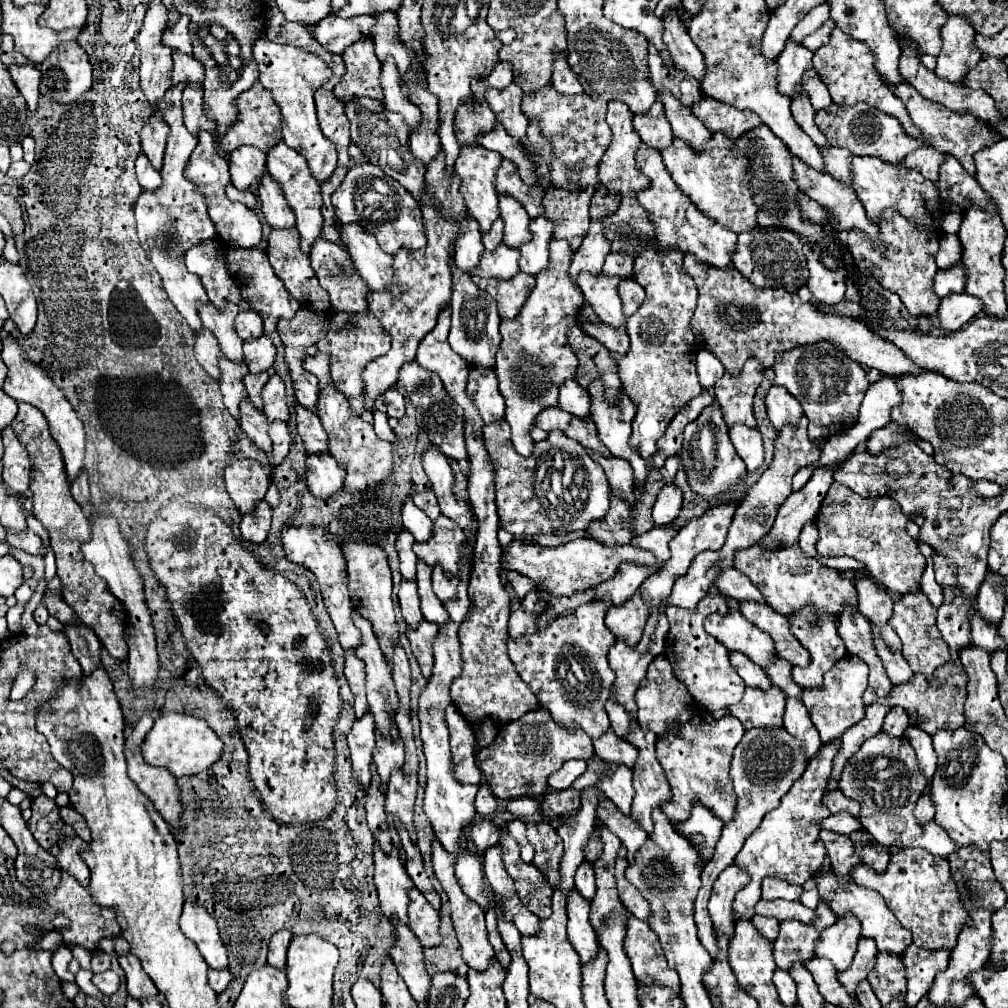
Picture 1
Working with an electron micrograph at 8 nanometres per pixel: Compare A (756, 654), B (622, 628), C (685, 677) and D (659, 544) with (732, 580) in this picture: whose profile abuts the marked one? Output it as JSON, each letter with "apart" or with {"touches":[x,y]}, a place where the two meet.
{"A":{"touches":[733,599]},"B":"apart","C":{"touches":[720,590]},"D":"apart"}

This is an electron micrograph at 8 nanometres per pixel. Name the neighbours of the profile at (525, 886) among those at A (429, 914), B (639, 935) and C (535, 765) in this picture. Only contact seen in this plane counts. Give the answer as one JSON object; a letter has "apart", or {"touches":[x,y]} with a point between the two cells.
{"A":"apart","B":"apart","C":"apart"}

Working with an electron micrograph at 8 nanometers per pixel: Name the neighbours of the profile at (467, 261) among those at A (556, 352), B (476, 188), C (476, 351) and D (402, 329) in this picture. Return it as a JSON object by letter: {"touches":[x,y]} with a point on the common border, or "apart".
{"A":"apart","B":{"touches":[477,222]},"C":{"touches":[460,271]},"D":{"touches":[459,236]}}

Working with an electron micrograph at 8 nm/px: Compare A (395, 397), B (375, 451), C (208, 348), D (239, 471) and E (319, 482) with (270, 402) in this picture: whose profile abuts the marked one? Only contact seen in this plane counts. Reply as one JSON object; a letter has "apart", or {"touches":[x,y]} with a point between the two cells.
{"A":"apart","B":"apart","C":"apart","D":"apart","E":"apart"}

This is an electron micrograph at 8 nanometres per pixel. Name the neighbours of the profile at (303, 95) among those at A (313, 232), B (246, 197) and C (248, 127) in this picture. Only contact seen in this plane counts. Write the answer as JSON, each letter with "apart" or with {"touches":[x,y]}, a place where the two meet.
{"A":{"touches":[305,161]},"B":"apart","C":{"touches":[277,105]}}

